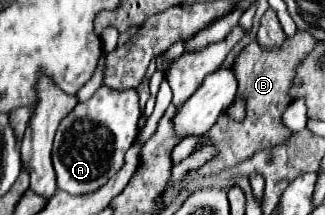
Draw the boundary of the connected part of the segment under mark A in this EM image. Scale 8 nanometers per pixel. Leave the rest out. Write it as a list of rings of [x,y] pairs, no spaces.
[[[101,85],[89,101],[77,103],[75,109],[61,121],[53,143],[57,187],[71,195],[85,195],[101,189],[109,177],[121,169],[123,155],[139,131],[139,115],[141,107],[137,89],[119,91]]]

